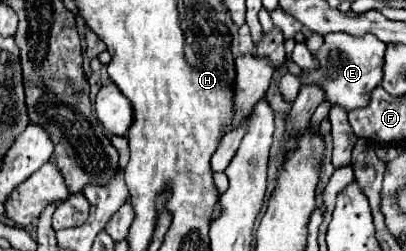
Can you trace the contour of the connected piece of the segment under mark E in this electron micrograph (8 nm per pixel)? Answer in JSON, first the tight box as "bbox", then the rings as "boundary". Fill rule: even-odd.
{"bbox":[301,34,385,112],"boundary":[[[327,34],[325,44],[315,54],[321,62],[321,68],[309,76],[301,76],[301,84],[317,82],[325,88],[325,100],[331,104],[343,106],[347,112],[359,106],[365,106],[371,98],[371,90],[381,82],[385,44],[375,38],[375,34],[351,36],[351,34]]]}

